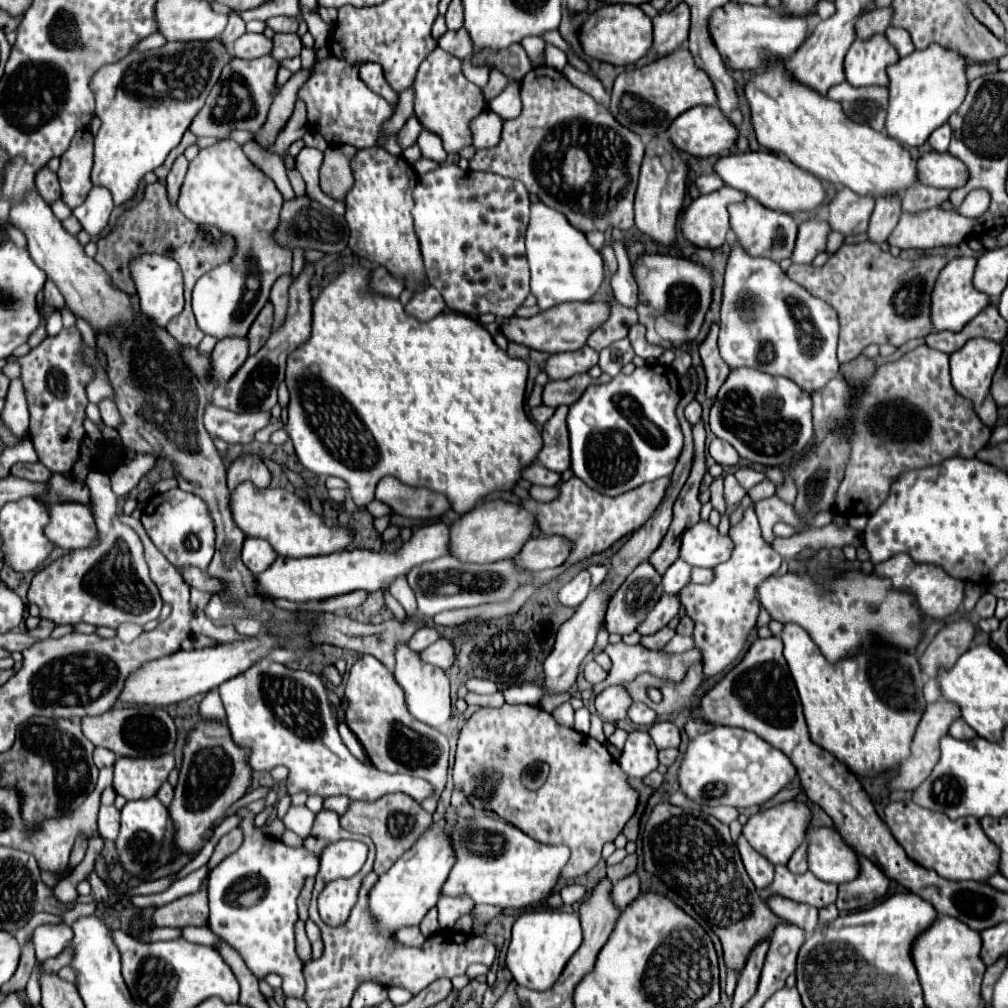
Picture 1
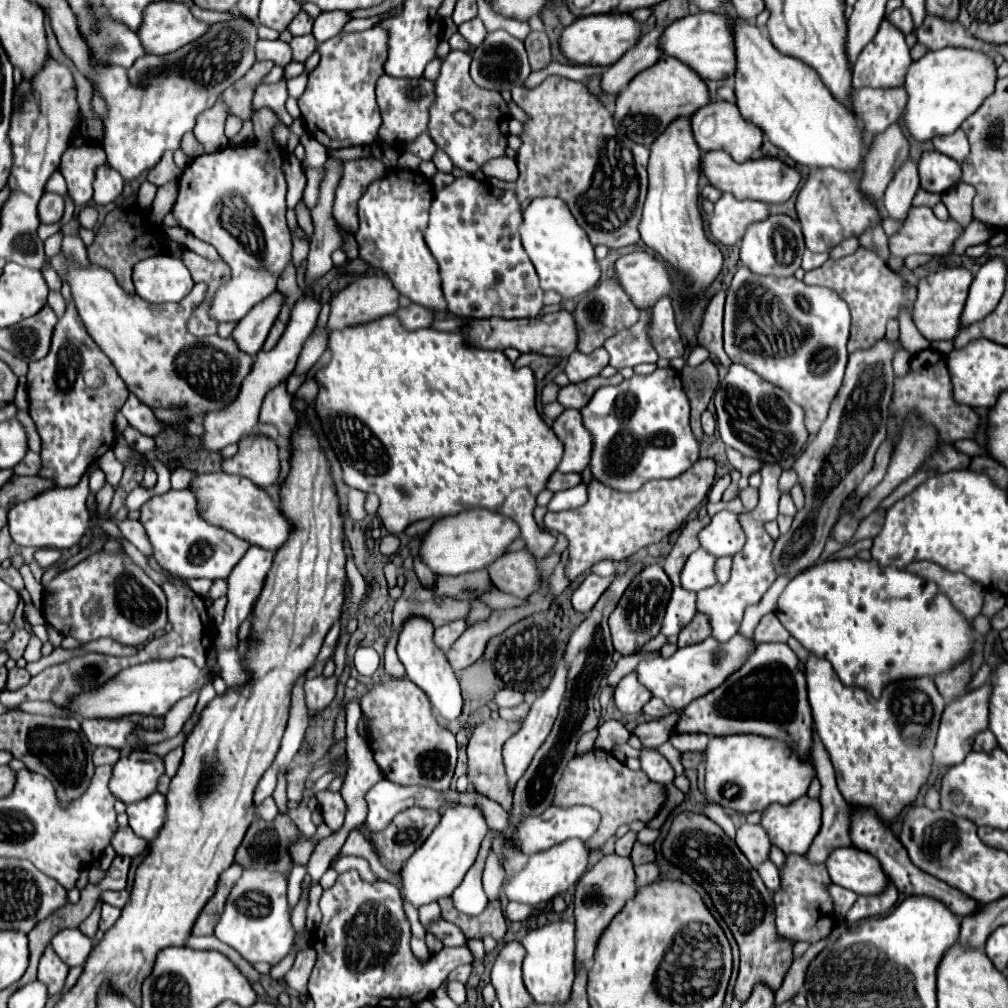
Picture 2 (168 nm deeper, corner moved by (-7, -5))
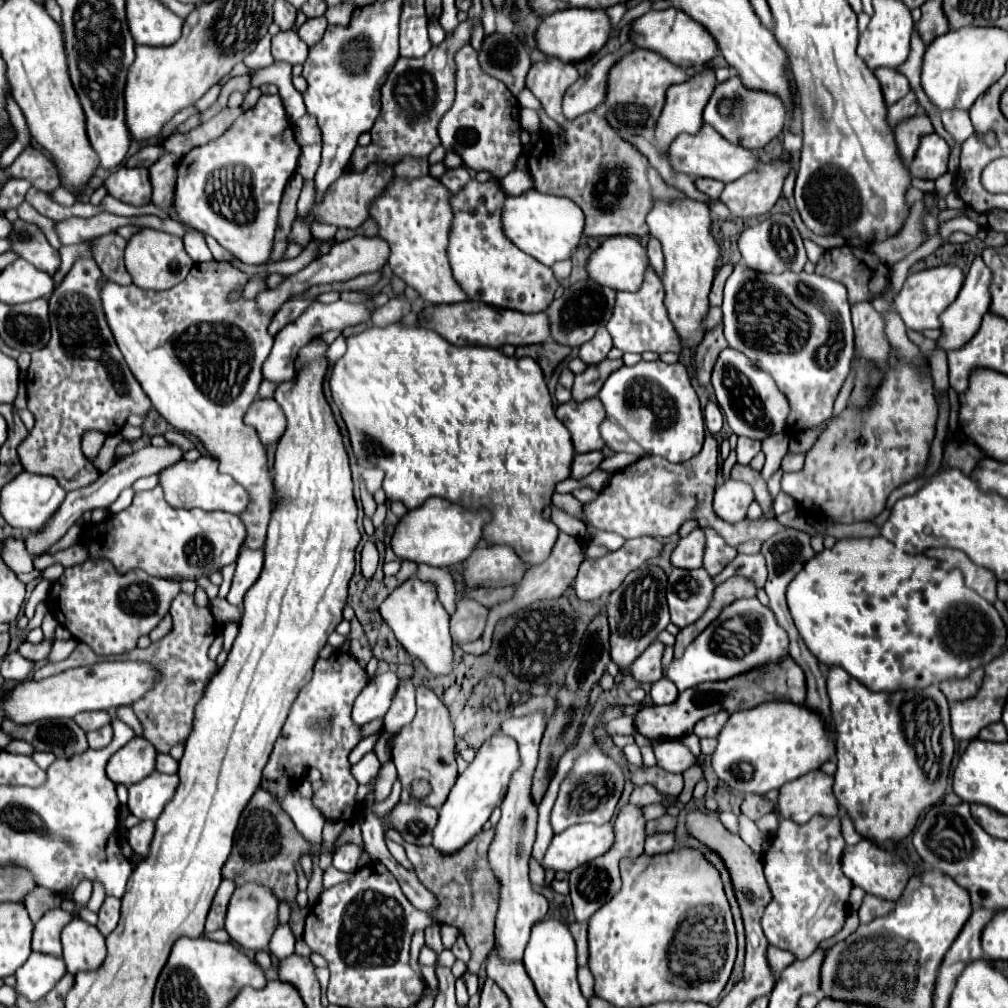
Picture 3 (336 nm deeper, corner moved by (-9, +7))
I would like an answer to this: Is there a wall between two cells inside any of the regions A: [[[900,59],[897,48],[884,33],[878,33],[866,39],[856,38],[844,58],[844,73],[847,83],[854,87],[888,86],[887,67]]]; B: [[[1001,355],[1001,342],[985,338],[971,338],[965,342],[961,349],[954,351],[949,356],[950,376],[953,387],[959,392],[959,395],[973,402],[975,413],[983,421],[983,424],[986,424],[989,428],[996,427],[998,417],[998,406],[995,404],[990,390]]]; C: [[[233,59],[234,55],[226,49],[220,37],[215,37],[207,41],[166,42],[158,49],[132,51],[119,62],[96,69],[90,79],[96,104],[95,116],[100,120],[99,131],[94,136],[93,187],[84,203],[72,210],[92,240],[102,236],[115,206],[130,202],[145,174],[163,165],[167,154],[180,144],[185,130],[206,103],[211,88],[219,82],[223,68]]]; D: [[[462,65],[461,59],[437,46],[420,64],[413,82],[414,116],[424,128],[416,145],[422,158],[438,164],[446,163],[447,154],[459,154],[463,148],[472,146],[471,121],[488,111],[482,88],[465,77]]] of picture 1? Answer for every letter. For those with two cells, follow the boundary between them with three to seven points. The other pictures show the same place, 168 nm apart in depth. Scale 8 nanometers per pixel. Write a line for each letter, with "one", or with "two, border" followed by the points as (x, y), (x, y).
A: one
B: one
C: two, border (93, 186), (105, 186), (110, 192), (115, 205)
D: two, border (424, 129), (430, 130), (440, 139), (442, 147), (447, 153)

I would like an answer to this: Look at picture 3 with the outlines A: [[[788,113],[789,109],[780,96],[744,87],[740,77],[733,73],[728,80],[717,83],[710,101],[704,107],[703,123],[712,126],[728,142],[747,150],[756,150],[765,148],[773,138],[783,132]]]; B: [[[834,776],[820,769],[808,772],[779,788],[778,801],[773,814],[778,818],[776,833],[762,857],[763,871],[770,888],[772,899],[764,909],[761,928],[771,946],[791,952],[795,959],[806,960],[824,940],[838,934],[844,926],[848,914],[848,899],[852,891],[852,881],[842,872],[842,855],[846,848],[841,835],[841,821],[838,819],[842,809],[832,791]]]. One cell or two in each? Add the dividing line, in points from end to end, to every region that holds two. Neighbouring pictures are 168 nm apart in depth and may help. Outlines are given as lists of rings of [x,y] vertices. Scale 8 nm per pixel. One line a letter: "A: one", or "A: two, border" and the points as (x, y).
A: one
B: two, border (776, 808), (781, 816), (797, 823), (805, 823), (815, 814), (835, 815), (837, 817)

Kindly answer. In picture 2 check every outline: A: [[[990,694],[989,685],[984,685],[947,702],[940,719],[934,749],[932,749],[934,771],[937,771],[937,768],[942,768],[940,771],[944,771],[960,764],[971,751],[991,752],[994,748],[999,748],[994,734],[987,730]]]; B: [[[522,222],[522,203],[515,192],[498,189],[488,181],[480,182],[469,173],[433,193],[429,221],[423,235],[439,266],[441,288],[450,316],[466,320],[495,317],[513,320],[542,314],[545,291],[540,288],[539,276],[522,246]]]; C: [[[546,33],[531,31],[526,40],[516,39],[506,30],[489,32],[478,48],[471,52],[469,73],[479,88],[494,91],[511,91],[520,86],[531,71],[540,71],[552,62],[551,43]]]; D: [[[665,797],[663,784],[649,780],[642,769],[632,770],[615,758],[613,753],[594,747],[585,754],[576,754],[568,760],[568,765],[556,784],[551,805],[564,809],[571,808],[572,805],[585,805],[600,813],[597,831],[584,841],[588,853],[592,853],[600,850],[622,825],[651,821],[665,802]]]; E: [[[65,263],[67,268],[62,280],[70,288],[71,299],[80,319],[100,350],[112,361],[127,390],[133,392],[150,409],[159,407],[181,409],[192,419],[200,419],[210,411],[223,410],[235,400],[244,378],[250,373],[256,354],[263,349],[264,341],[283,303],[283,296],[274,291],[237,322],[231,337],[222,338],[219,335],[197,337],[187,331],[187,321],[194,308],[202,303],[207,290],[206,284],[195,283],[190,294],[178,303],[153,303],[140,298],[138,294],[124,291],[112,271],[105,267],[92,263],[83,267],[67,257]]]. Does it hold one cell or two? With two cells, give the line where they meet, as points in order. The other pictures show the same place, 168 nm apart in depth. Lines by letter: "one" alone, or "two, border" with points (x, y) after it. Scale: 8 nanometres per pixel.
A: two, border (986, 730), (982, 729), (974, 735), (971, 744), (972, 750)
B: one
C: two, border (523, 42), (527, 56), (531, 70)
D: one
E: two, border (231, 336), (243, 352), (254, 357)

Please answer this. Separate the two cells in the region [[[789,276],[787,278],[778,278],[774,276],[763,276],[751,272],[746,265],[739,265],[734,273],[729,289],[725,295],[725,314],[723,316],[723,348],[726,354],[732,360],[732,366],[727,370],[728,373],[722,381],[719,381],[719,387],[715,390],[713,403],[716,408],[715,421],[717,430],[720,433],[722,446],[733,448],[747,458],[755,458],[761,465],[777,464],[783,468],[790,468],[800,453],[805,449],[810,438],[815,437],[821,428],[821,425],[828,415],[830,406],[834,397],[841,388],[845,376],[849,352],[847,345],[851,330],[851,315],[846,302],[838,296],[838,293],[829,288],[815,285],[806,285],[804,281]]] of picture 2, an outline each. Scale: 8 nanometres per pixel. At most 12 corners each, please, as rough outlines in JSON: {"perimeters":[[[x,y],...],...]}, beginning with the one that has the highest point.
{"perimeters":[[[739,265],[723,348],[804,409],[813,438],[845,376],[834,290]],[[733,363],[713,397],[722,446],[790,468],[804,409]]]}

